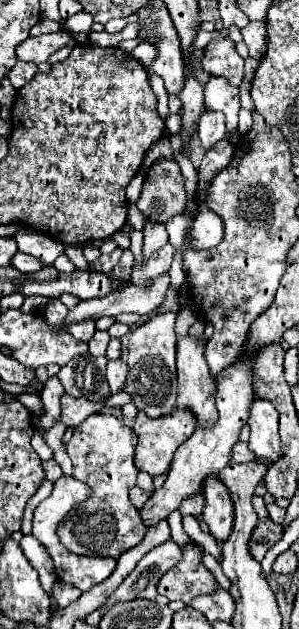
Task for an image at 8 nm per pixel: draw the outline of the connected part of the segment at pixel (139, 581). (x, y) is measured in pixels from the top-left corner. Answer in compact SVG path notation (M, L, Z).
M171 538L159 546L155 546L149 554L145 554L135 570L121 582L121 586L111 594L109 602L103 606L103 612L109 610L119 600L129 600L129 598L149 598L153 600L157 596L157 582L159 578L171 570L179 560L181 560L183 548L173 542Z

